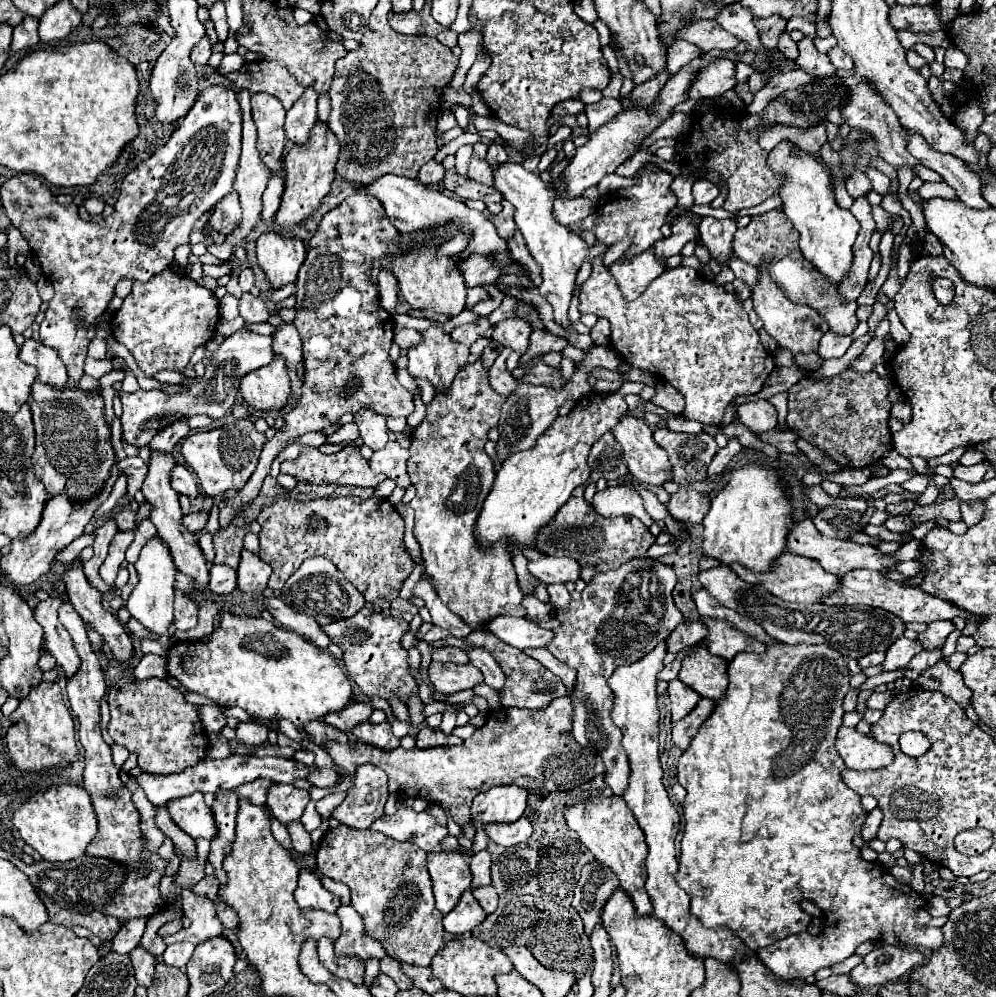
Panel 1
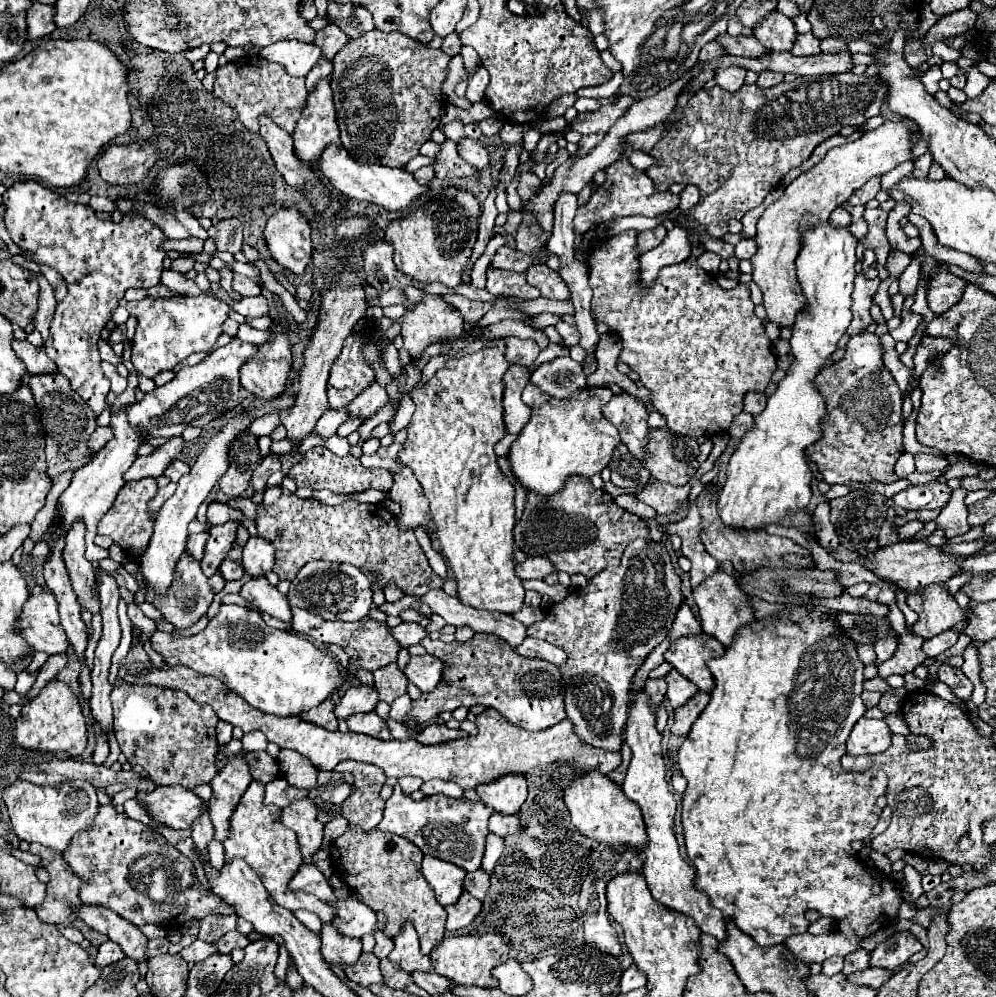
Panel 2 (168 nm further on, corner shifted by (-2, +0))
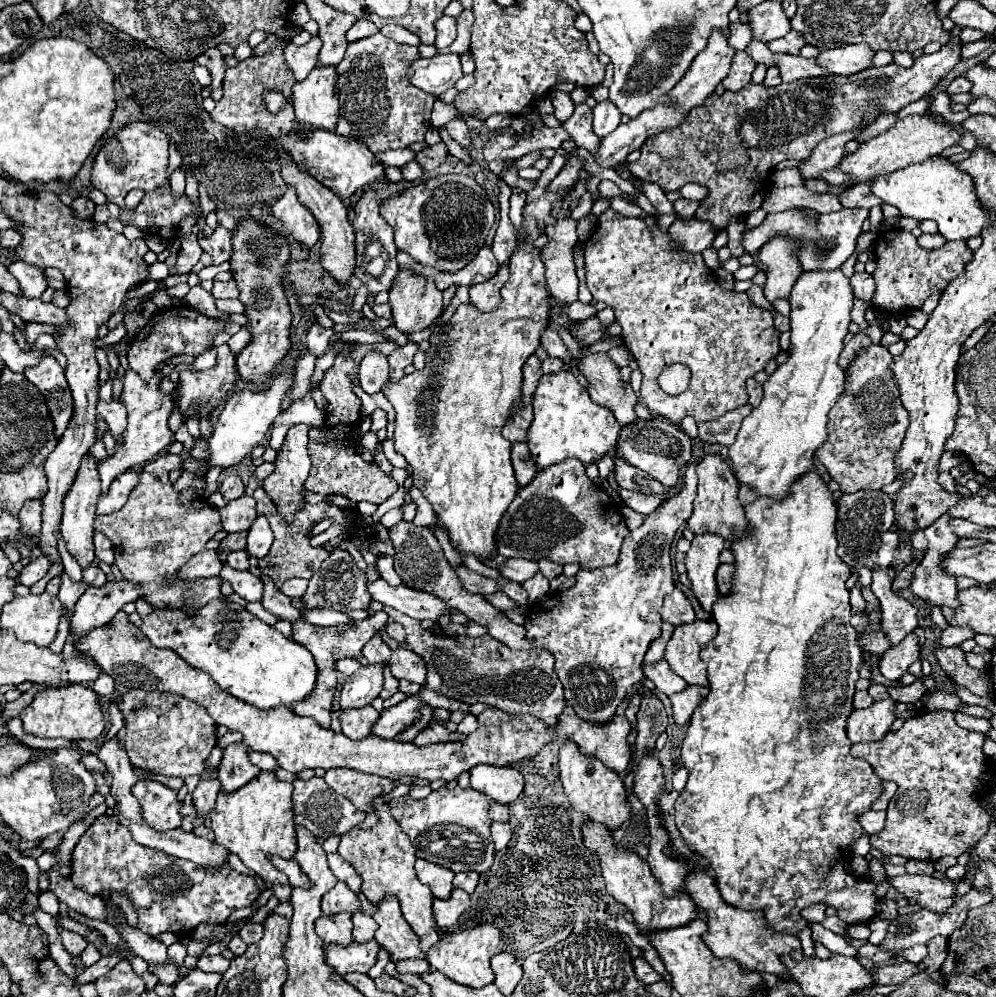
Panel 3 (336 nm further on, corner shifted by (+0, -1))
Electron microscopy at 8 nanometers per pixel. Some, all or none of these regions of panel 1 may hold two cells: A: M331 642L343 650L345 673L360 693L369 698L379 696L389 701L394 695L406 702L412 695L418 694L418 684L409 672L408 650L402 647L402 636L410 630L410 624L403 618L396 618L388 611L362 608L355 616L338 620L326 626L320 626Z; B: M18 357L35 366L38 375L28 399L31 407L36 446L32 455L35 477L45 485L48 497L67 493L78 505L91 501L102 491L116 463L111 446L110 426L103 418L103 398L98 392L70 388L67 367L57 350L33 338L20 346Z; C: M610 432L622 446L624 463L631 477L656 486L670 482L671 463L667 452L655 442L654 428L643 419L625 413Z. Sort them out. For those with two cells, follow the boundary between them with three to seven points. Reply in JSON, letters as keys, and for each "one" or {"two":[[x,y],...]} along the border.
{"A":"one","B":{"two":[[37,379],[56,388],[68,386]]},"C":"one"}

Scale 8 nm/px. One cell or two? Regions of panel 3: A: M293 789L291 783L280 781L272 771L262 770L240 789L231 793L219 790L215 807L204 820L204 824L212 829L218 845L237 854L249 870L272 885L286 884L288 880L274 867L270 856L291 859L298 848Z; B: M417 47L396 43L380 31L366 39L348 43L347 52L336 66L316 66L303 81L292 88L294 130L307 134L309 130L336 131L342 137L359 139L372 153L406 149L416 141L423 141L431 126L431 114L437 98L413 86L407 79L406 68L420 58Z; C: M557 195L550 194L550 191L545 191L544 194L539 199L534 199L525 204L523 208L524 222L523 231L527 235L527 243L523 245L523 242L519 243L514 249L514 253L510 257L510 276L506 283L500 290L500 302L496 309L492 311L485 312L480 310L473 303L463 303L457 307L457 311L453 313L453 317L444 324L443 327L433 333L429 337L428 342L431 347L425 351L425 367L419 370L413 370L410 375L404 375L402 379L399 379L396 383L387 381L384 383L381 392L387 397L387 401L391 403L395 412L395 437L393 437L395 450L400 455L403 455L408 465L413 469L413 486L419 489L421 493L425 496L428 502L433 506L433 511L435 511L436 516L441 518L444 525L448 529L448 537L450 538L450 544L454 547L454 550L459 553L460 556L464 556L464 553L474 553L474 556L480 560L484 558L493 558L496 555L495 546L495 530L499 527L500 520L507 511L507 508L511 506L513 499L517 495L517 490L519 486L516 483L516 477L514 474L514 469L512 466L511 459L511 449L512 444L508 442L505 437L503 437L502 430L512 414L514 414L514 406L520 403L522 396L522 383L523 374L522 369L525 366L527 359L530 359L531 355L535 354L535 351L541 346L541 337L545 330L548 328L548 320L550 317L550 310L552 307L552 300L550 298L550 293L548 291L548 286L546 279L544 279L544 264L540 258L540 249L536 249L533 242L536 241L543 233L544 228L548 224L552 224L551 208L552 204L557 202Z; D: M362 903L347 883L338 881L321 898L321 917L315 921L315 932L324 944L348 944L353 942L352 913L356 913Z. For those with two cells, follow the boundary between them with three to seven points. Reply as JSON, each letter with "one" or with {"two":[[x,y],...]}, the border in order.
{"A":"one","B":{"two":[[336,66],[336,89],[339,111],[334,130]]},"C":"one","D":{"two":[[321,914],[332,914],[340,911],[346,911],[351,914]]}}

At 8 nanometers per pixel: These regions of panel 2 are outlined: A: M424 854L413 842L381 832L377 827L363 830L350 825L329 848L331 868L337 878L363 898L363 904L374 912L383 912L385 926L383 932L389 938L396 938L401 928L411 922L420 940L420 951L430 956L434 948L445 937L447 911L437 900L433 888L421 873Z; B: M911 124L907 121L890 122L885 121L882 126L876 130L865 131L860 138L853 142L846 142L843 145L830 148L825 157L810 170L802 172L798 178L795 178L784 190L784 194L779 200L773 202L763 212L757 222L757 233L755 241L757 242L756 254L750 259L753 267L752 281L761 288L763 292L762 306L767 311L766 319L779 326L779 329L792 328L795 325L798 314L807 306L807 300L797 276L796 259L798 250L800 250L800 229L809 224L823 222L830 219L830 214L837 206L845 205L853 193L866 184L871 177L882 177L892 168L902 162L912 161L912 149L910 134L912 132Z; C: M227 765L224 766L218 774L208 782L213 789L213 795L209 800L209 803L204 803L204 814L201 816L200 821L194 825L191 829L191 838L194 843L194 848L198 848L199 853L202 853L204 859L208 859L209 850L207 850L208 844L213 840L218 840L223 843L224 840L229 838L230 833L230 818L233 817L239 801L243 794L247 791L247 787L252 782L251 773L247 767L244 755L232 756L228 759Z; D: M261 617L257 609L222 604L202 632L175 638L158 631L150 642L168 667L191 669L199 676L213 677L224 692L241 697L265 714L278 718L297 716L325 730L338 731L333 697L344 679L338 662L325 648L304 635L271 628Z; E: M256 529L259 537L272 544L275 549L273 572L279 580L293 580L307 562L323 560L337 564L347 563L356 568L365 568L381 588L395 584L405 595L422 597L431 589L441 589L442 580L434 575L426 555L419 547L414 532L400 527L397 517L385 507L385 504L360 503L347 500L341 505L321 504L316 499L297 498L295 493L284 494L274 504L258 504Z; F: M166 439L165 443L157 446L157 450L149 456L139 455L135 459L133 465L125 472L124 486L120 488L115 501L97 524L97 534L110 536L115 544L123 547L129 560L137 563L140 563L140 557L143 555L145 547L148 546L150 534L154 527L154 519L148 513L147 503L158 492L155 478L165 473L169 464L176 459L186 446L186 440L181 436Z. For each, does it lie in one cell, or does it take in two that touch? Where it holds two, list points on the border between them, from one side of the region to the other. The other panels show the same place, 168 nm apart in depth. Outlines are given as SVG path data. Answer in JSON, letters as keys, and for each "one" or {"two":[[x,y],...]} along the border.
{"A":"one","B":"one","C":{"two":[[208,803],[207,814],[212,824],[214,836]]},"D":{"two":[[332,697],[330,696],[297,716]]},"E":"one","F":{"two":[[154,478],[149,476],[125,481]]}}

